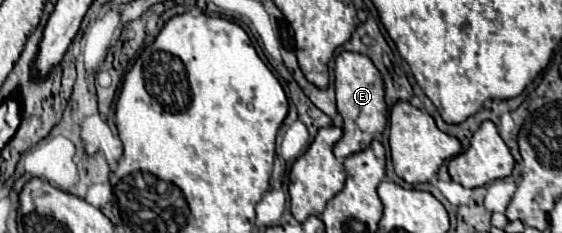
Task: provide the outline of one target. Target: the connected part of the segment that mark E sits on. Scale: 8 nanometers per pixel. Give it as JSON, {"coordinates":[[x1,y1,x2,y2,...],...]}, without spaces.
{"coordinates":[[342,52,336,58,336,104,338,112,344,118,344,136,334,144,334,156,344,160,346,156,366,150,376,134,380,134,386,126,386,102,384,102,384,84,382,76,372,64,372,60,364,54]]}

